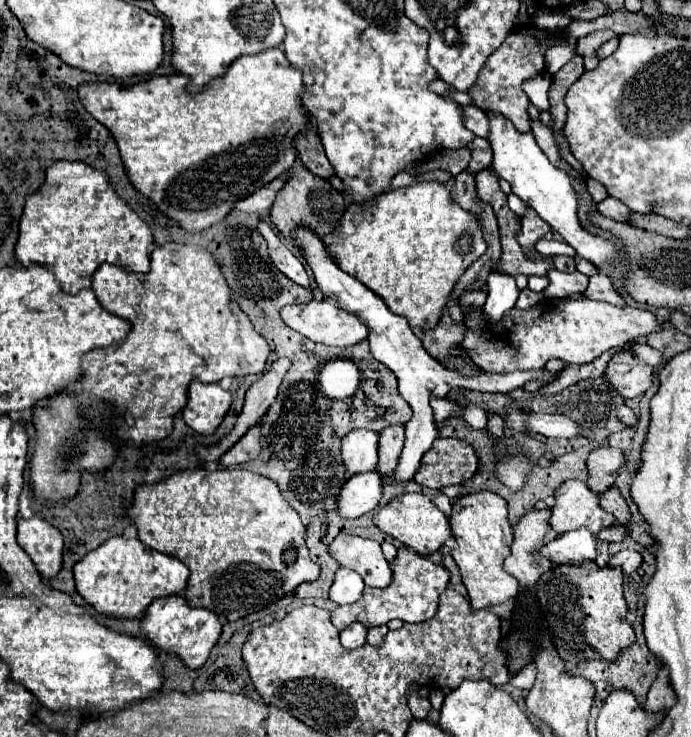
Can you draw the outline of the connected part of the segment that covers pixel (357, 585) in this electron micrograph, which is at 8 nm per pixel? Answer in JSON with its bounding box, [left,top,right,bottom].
[329,568,365,604]

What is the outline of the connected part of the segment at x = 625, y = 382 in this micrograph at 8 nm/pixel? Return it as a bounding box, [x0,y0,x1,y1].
[605,344,663,398]

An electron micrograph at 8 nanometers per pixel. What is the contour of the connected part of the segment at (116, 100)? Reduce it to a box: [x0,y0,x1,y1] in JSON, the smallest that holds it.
[79,46,311,232]

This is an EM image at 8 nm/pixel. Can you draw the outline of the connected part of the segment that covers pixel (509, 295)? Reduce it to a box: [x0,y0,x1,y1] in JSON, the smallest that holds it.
[483,272,519,322]

